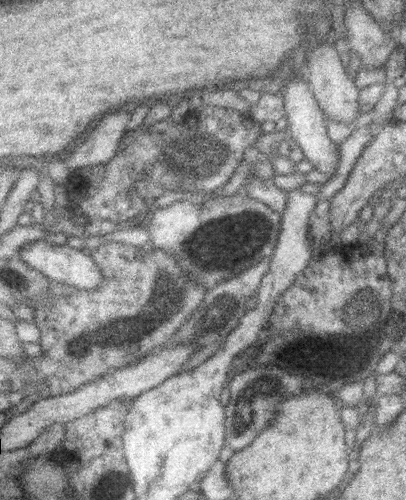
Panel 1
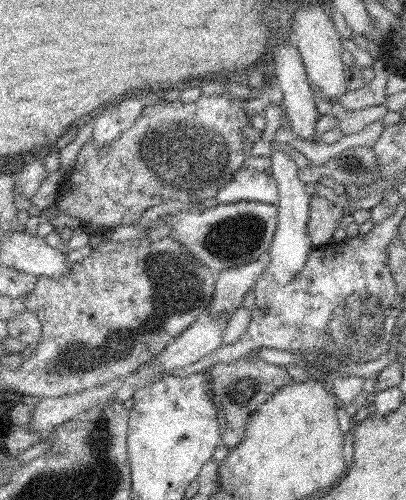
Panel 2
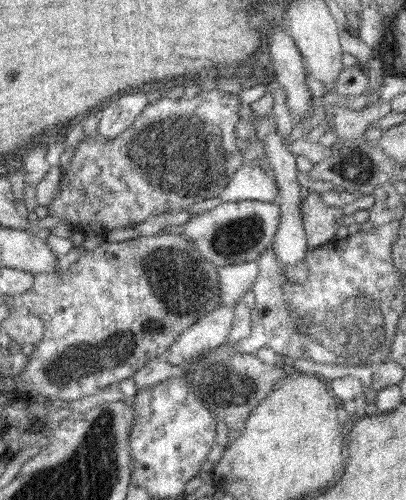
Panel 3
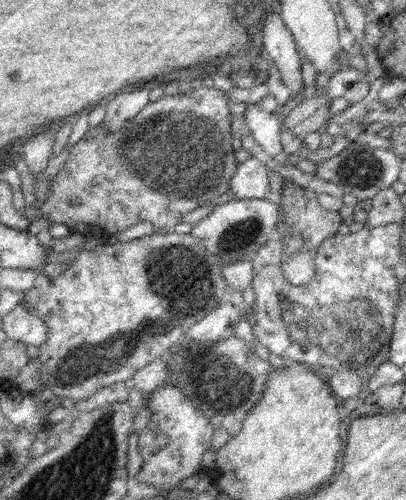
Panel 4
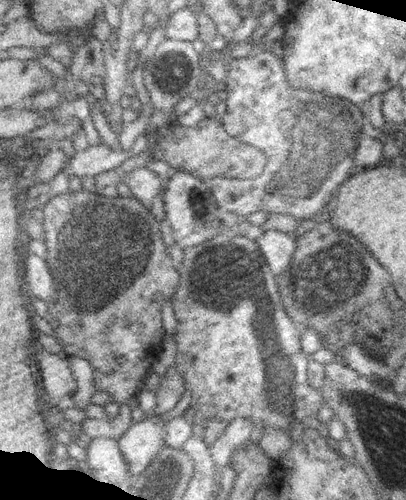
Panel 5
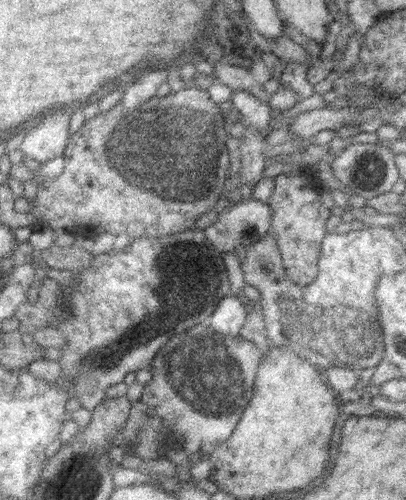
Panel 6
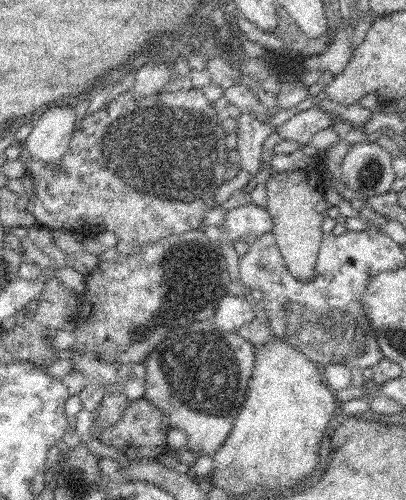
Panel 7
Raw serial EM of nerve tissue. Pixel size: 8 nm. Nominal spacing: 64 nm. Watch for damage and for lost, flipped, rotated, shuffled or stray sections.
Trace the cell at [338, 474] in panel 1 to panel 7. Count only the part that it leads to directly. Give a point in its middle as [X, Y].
[275, 445]

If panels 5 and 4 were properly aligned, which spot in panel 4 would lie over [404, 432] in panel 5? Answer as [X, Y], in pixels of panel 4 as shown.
[85, 494]

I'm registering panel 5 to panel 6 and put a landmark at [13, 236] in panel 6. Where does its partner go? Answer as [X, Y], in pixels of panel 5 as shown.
[136, 429]

